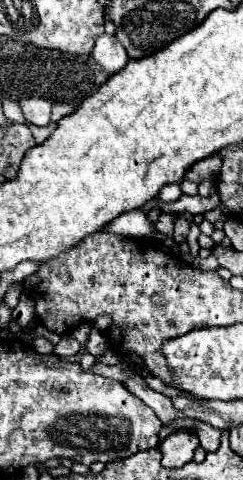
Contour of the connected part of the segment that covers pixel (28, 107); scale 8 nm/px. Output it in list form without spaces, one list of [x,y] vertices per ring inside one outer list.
[[[29,97],[29,99],[23,99],[21,103],[21,111],[23,111],[23,117],[33,123],[33,125],[47,125],[51,119],[51,103],[45,101],[45,99],[37,99],[37,97]]]

